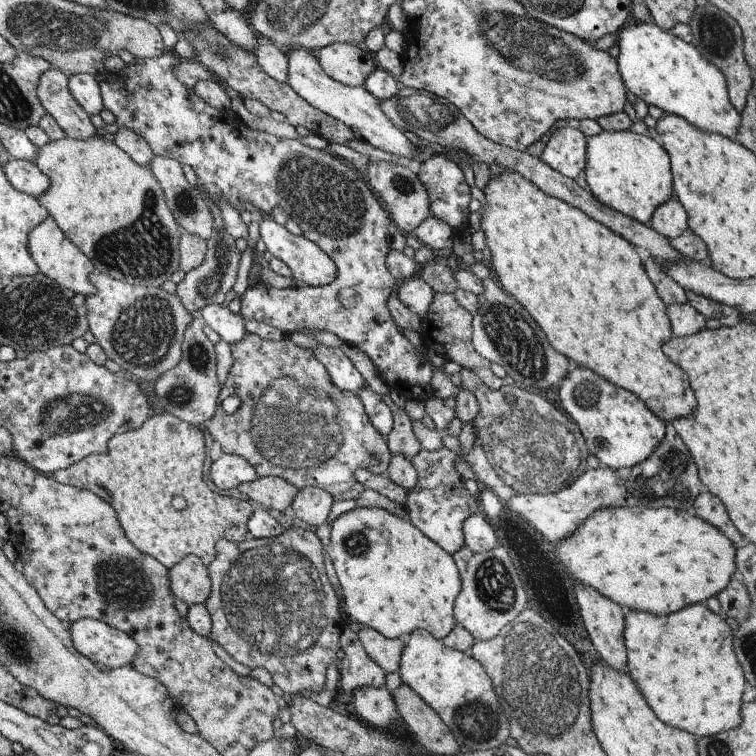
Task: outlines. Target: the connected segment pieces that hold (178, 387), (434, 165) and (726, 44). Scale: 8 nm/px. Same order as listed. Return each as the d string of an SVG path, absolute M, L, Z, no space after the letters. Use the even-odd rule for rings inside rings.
M200 316L188 325L181 344L181 359L174 368L159 376L154 384L154 392L160 398L164 410L197 427L214 416L218 395L223 387L216 377L215 344L202 331L205 324L203 316Z
M444 150L436 151L428 155L425 161L420 164L417 175L427 188L431 214L446 221L453 228L454 233L466 229L468 216L470 215L468 204L472 200L472 195L470 195L470 187L466 183L464 173L458 167L457 162L447 157Z
M712 3L697 6L689 22L691 35L694 37L692 44L708 62L715 64L722 71L727 82L730 102L741 114L747 96L752 91L753 79L751 66L746 62L743 53L743 34L739 24Z

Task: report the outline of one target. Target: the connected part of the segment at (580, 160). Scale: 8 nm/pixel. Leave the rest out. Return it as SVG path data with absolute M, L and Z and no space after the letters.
M559 127L550 136L540 158L550 168L574 180L587 163L587 137L580 129Z

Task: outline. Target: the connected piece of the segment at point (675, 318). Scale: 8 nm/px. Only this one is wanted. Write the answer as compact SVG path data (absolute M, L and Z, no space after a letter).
M689 301L668 305L667 315L671 322L672 336L690 336L706 328L705 316Z

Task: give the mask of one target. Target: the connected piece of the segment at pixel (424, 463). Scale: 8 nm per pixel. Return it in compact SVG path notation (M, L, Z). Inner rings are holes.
M446 446L435 451L421 449L412 458L412 464L418 470L418 482L407 493L404 504L406 518L451 555L465 546L464 521L474 513L481 512L478 498L466 489L465 481L456 470L459 458L458 453Z

